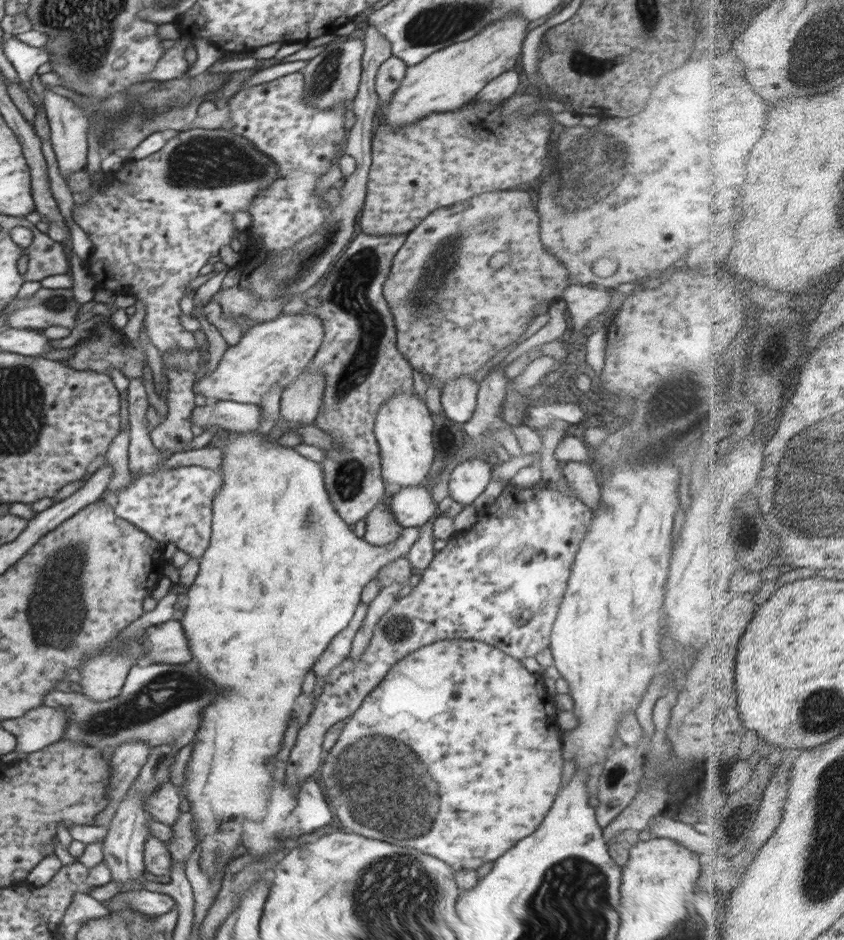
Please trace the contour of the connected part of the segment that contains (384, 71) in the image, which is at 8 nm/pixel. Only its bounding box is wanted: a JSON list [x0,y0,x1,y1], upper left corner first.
[375,55,407,104]

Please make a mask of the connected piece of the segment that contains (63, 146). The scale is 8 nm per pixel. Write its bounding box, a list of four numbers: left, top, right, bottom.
[42,84,89,181]

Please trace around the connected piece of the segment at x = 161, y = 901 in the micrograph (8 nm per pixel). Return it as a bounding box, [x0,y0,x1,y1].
[103,890,176,918]

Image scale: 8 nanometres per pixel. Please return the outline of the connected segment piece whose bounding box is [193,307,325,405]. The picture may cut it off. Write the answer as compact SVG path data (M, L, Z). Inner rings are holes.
M308 307L296 315L280 314L276 319L250 327L234 346L229 346L214 372L204 376L193 385L194 393L201 394L208 402L233 401L245 404L260 405L262 395L266 395L274 385L282 390L290 387L300 372L310 365L325 335L323 324L316 314L309 312Z

